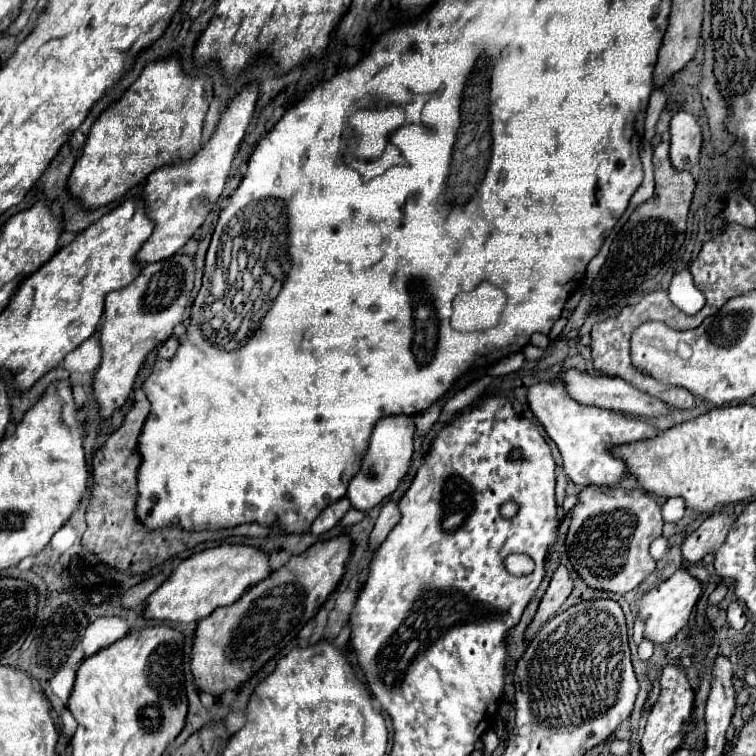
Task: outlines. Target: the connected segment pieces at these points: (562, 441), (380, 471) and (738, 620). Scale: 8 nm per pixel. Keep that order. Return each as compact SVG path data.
M559 380L553 382L541 382L529 388L527 392L527 402L531 412L537 416L537 420L541 422L541 426L545 428L547 436L557 444L561 456L563 456L563 468L565 474L569 476L569 480L577 486L615 486L619 482L623 482L627 478L627 464L619 458L613 456L613 448L619 444L633 444L645 438L655 438L659 434L659 430L643 420L631 418L627 414L621 412L613 412L613 410L601 410L595 406L581 406L577 402L573 402L573 398L569 398L569 394L563 390L563 384Z
M405 414L385 416L373 426L367 452L361 458L361 468L351 478L349 488L347 488L347 498L351 500L353 508L361 512L371 510L373 506L381 504L385 498L389 498L397 490L401 478L405 476L411 464L413 434L415 434L415 420L413 416L405 416Z
M731 602L727 608L727 620L735 630L741 630L745 626L745 612L739 602Z

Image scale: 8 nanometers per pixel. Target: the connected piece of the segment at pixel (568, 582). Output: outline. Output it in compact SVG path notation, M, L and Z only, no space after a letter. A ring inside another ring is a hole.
M559 566L551 578L551 584L549 584L549 588L547 588L547 592L539 604L539 610L533 618L533 622L527 628L527 638L533 638L539 632L539 628L555 616L555 612L567 600L571 590L573 590L573 578L565 566Z

